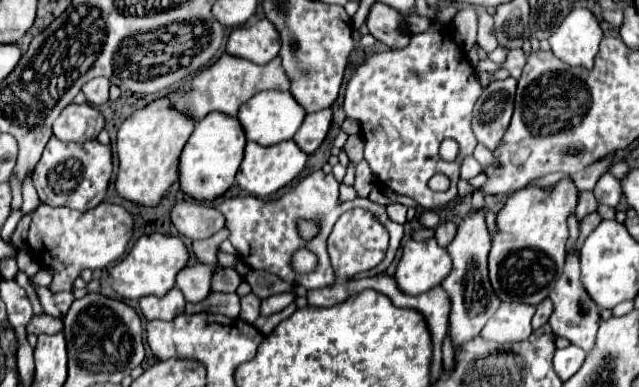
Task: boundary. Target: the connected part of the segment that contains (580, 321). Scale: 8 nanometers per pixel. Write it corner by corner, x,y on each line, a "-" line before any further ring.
592,213
588,215
586,219
582,219
580,223
580,237
578,237
578,243
576,243
576,253
568,255
566,259
566,265
564,265
564,273
560,277
560,281
556,283
554,291
550,293
550,299
554,301
554,313
550,317
550,323
552,323
552,331
556,331
558,337
566,337
572,345
584,349
584,351
590,351
592,349
592,343
596,339
596,331
598,331
598,325
600,325
600,315
598,315
598,309
596,305
592,305
592,299
588,299
588,293
584,291
582,283
580,283
580,265
578,265
578,251
582,247
582,241
590,235
590,231
602,221
602,217
598,213

